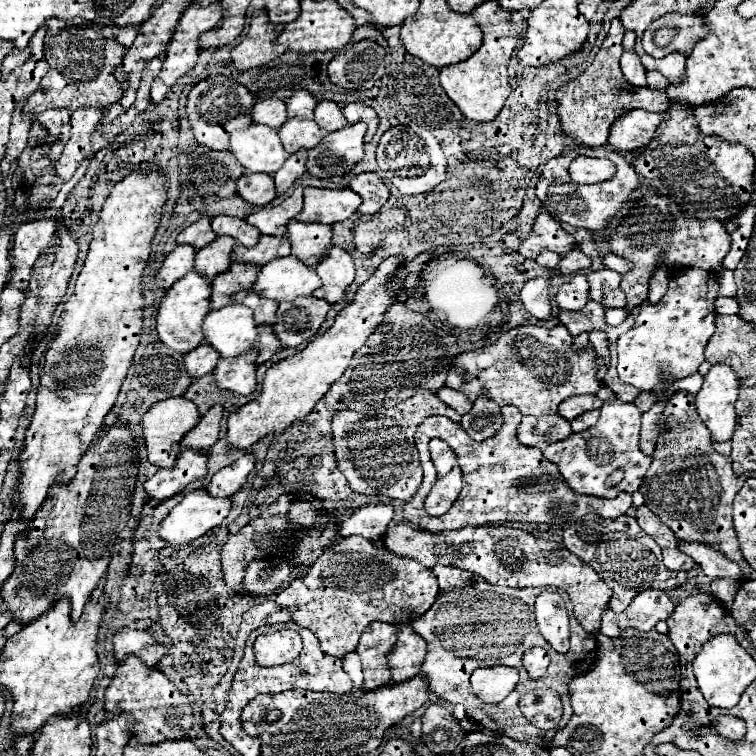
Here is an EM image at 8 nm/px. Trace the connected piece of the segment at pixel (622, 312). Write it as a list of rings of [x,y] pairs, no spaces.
[[[609,308],[605,312],[605,320],[607,320],[609,326],[619,326],[625,318],[627,318],[627,310],[625,308]]]

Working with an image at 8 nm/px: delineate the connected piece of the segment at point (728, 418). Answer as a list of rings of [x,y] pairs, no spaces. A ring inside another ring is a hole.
[[[715,364],[703,378],[703,386],[695,396],[697,412],[715,442],[725,442],[733,436],[737,386],[739,378],[735,372],[723,364]]]

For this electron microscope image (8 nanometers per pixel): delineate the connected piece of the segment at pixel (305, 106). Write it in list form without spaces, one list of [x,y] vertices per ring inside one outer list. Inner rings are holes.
[[[299,90],[285,104],[287,104],[287,116],[289,118],[309,118],[311,120],[313,110],[317,106],[317,100],[307,90]]]

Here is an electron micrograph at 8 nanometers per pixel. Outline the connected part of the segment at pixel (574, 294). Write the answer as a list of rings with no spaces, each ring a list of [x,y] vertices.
[[[575,272],[569,282],[563,282],[559,286],[559,292],[555,296],[559,308],[563,310],[579,310],[589,300],[589,288],[583,272]]]

